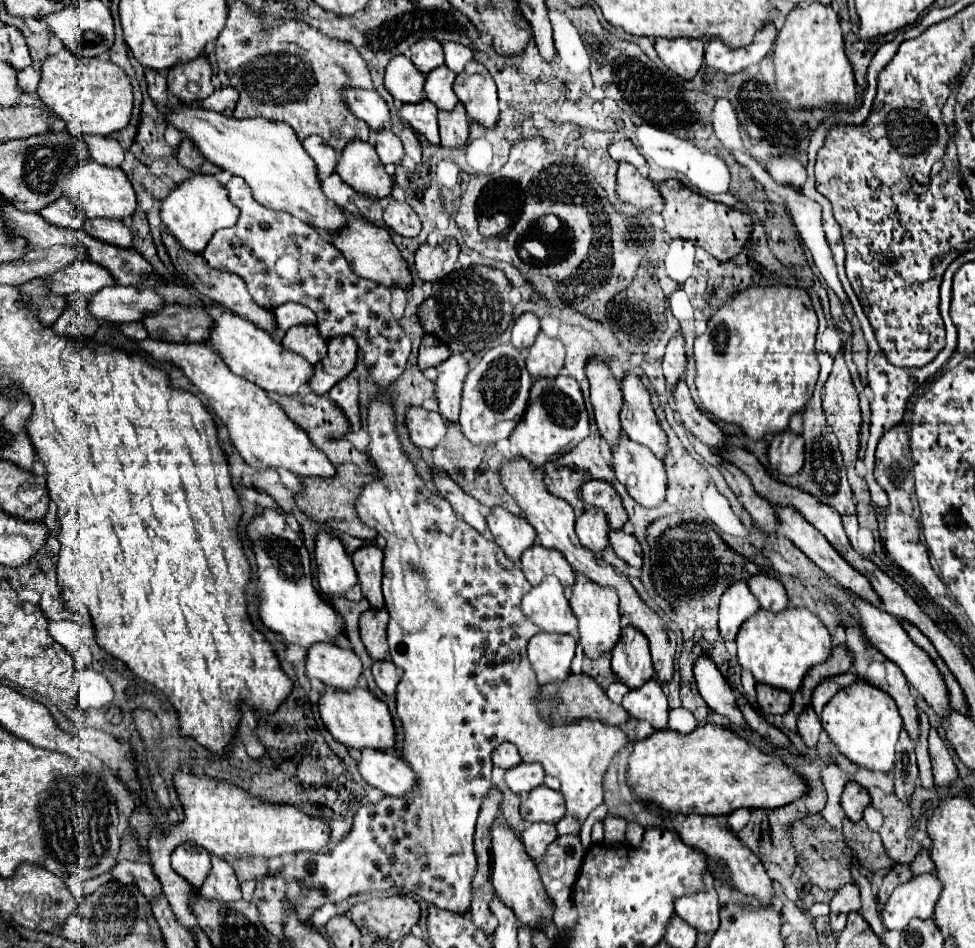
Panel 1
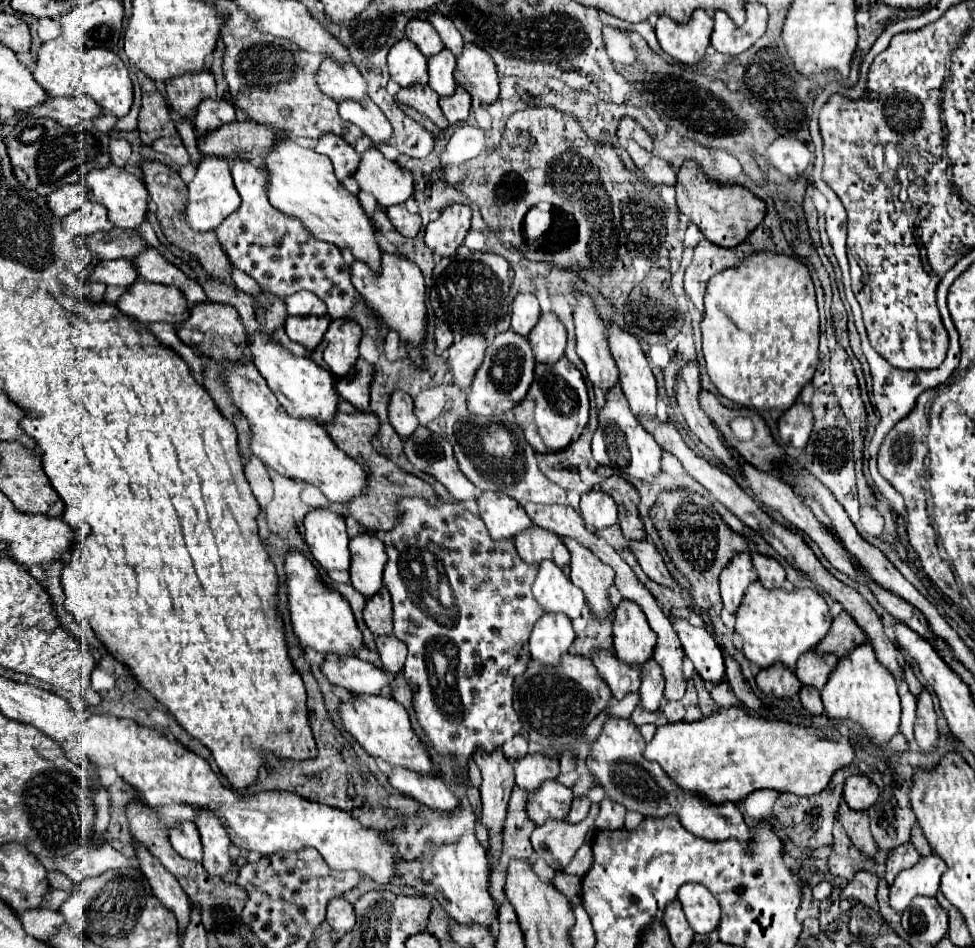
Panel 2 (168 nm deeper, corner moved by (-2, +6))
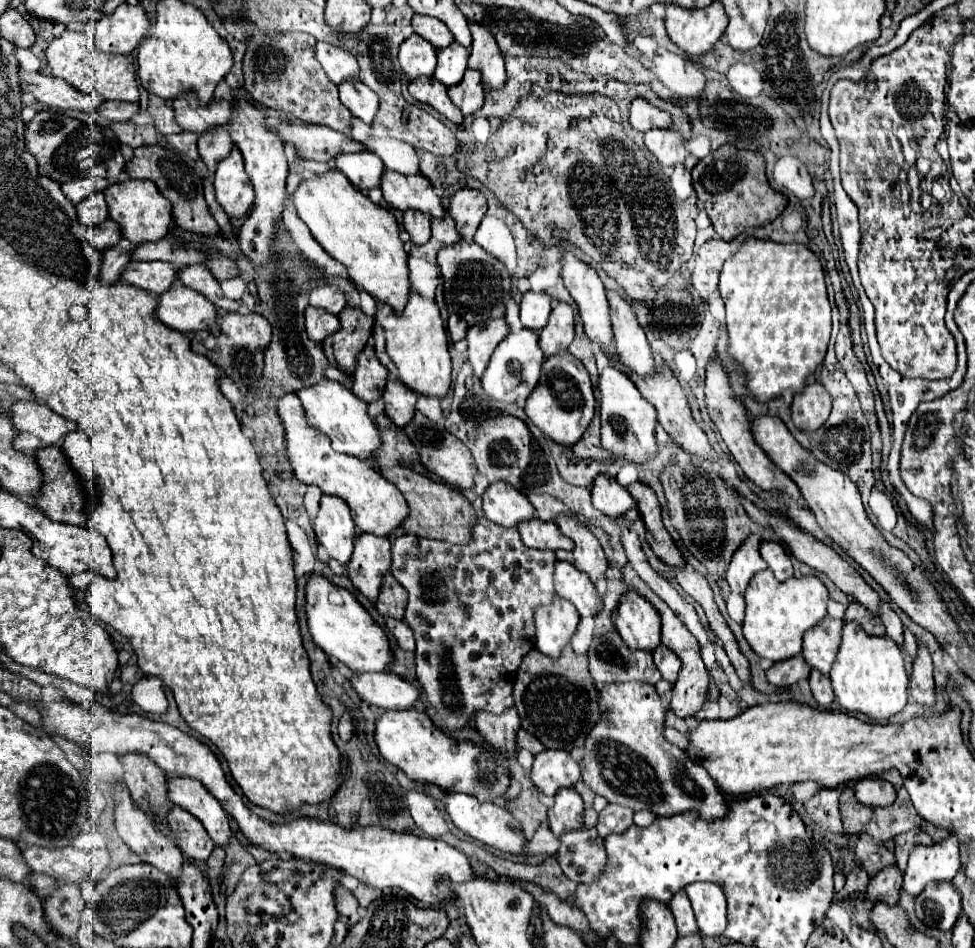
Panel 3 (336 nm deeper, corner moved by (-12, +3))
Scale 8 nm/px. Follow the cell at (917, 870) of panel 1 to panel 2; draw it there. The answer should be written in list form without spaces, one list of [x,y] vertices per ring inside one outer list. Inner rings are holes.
[[[914,824],[914,828],[912,828],[912,844],[916,846],[916,850],[918,850],[922,856],[930,856],[930,854],[932,854],[930,844],[928,844],[928,840],[924,838],[924,834],[922,834],[922,830],[918,828],[918,824]]]

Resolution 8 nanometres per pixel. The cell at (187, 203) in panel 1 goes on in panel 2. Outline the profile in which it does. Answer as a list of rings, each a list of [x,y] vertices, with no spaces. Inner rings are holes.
[[[202,158],[196,178],[188,184],[188,206],[186,206],[186,220],[194,230],[214,230],[240,206],[240,194],[234,188],[232,174],[228,162],[224,158]]]

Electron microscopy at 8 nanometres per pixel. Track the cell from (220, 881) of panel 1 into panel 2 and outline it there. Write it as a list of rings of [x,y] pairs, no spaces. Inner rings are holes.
[[[200,810],[200,818],[196,818],[196,826],[200,830],[200,838],[202,838],[202,846],[204,846],[204,868],[210,872],[210,878],[220,878],[230,870],[230,838],[224,832],[224,826],[220,822],[220,818],[216,818],[216,814],[212,814],[210,810]]]

